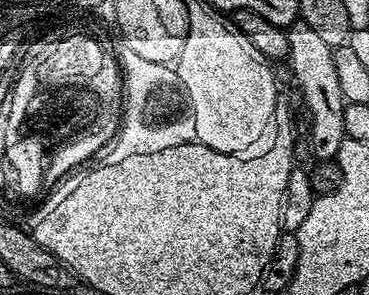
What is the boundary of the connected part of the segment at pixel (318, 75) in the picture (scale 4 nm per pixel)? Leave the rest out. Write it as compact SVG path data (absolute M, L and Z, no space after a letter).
M296 18L286 29L288 41L288 65L291 65L296 83L302 93L310 117L312 151L318 159L333 160L341 142L346 138L342 115L345 101L339 88L335 70L333 48L306 21Z

